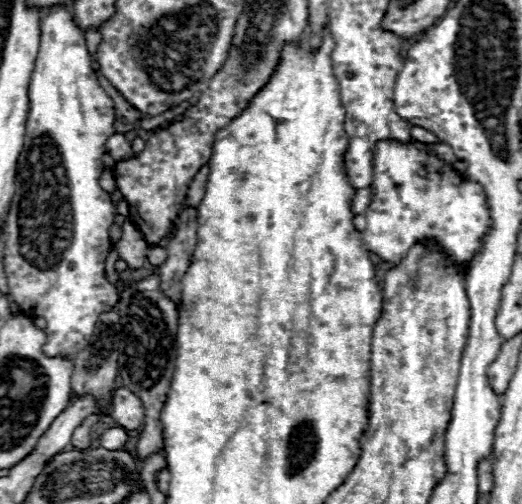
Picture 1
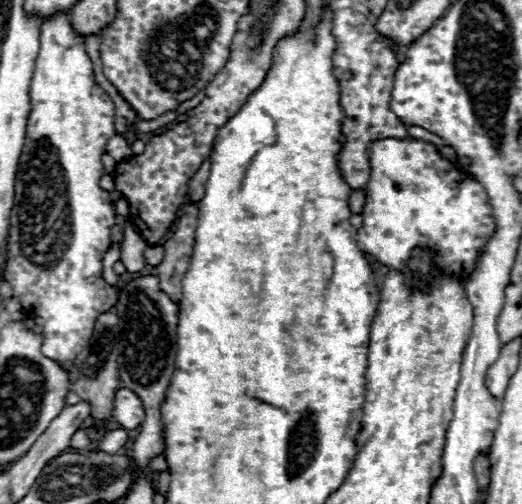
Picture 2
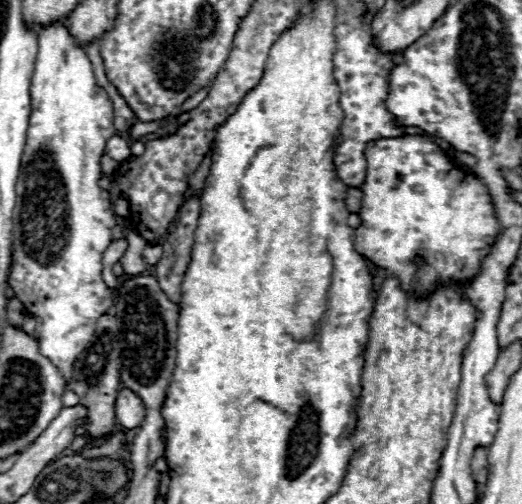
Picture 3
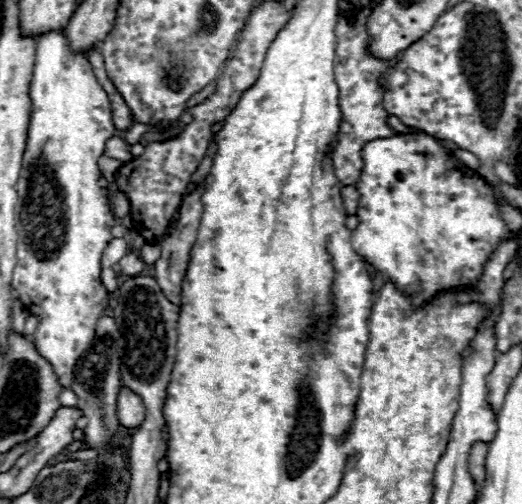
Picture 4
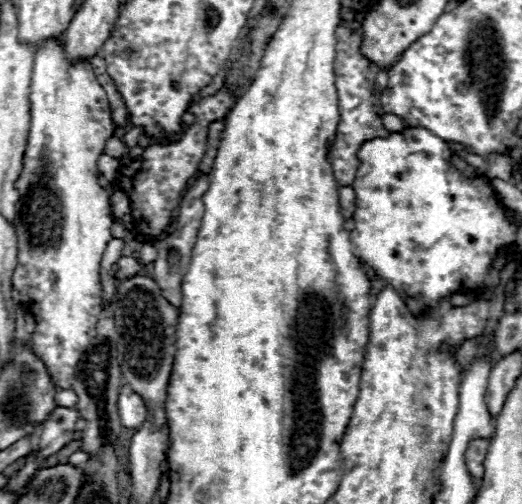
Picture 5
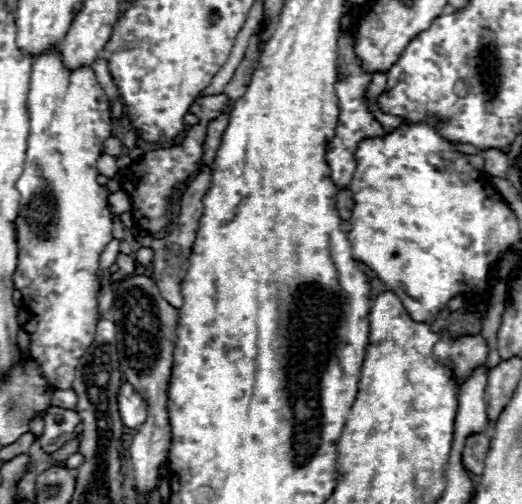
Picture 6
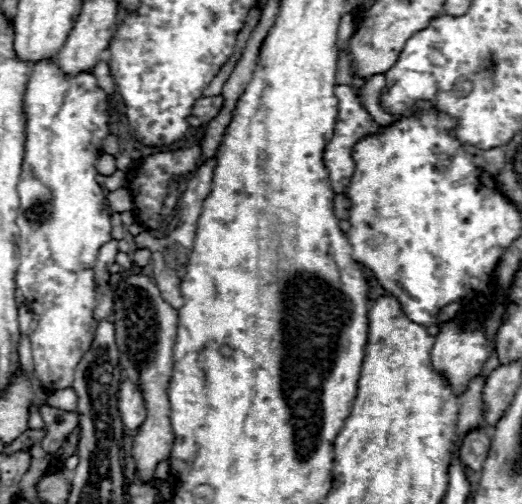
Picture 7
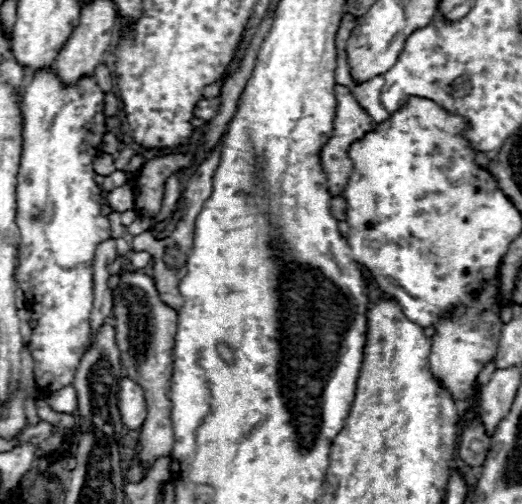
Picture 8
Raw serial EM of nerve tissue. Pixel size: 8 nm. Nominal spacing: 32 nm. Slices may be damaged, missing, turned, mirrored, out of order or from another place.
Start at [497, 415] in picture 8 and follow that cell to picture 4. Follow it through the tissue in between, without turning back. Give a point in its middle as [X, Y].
[508, 364]

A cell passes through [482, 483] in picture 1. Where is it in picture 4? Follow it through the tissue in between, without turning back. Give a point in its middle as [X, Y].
[477, 464]

